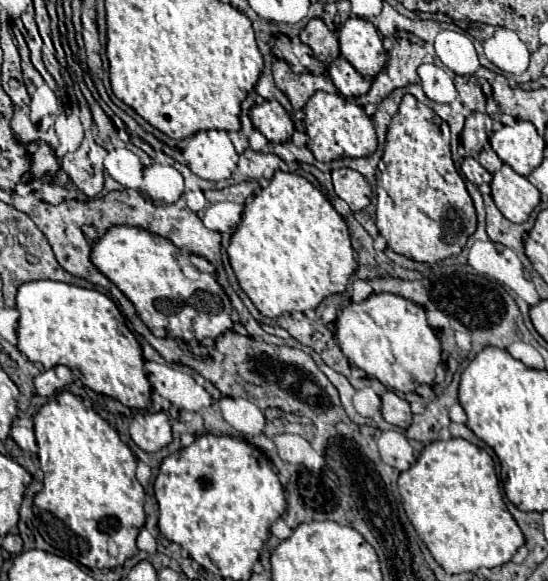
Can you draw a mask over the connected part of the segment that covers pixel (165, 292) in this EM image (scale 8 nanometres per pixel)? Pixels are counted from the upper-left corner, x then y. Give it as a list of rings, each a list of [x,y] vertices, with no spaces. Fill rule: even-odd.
[[[112,226],[94,244],[90,260],[126,294],[134,304],[136,314],[158,338],[170,336],[186,342],[202,341],[204,338],[218,338],[232,328],[232,308],[222,286],[208,272],[202,272],[198,280],[186,278],[182,268],[188,264],[188,256],[168,238],[134,226]]]

